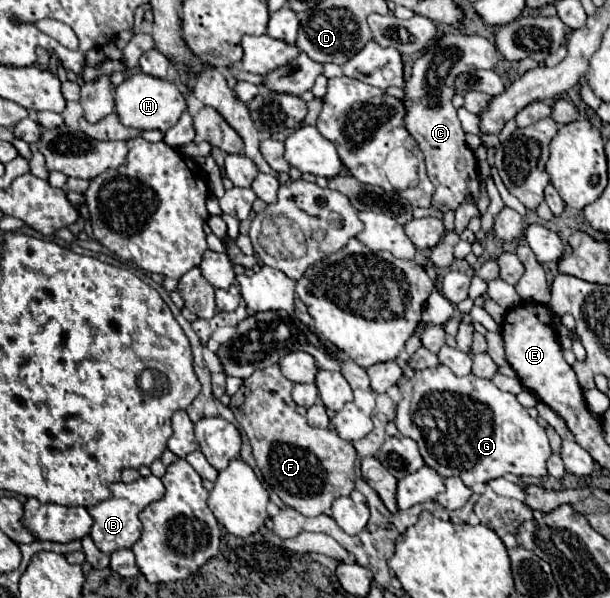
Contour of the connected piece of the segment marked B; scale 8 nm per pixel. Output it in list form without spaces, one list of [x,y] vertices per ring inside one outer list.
[[[149,475],[149,477],[139,477],[133,483],[111,483],[109,485],[111,497],[89,507],[89,515],[93,517],[93,527],[89,531],[89,537],[93,539],[93,543],[97,545],[99,551],[103,553],[113,553],[117,549],[129,549],[141,535],[141,521],[139,521],[139,513],[153,501],[161,499],[165,493],[165,487],[161,483],[159,477]]]

